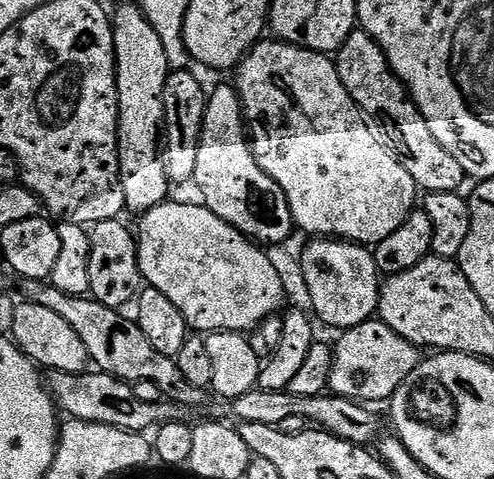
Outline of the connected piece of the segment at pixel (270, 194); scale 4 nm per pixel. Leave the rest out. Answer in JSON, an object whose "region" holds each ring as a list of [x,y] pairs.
{"region":[[[227,83],[210,90],[193,185],[199,188],[202,204],[213,211],[213,215],[225,219],[225,223],[250,237],[252,242],[264,246],[279,245],[293,233],[291,208],[285,199],[285,191],[261,171],[257,159],[251,154],[243,104],[234,84]]]}

